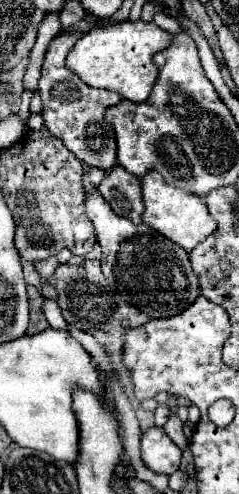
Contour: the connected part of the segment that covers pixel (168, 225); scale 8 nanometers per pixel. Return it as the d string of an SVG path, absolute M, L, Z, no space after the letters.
M156 170L148 172L142 178L142 200L144 200L142 222L188 252L194 250L206 236L210 236L216 230L216 222L212 220L212 216L206 208L206 202L184 190L168 186Z

